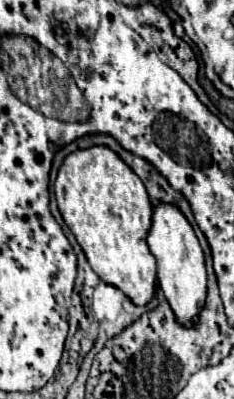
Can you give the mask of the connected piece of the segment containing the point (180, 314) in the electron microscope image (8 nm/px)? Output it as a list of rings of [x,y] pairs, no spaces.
[[[160,202],[152,210],[152,226],[146,238],[150,252],[158,264],[158,286],[164,290],[166,300],[170,302],[178,322],[190,324],[198,318],[200,308],[206,300],[206,268],[204,268],[204,252],[200,242],[176,204]]]

